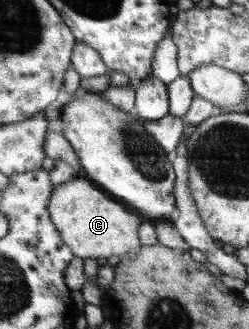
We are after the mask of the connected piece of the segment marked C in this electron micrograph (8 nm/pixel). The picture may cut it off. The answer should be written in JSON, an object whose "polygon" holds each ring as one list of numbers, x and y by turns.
{"polygon":[[81,174,76,179,55,186,48,204,53,224,60,231,65,244,72,248,79,258,109,258,110,256,134,257,139,252,137,228,147,222,141,214,131,214,129,210,117,202,113,202,107,194,103,194,98,186,93,186,89,178]]}

